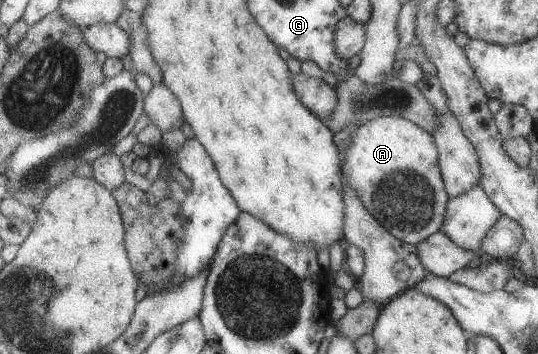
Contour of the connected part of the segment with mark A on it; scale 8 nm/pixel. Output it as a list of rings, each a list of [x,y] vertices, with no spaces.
[[[379,117],[359,125],[343,152],[344,186],[359,194],[369,214],[401,242],[419,244],[440,230],[450,199],[432,134],[410,120]]]

